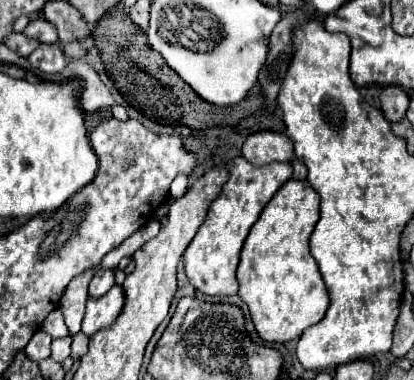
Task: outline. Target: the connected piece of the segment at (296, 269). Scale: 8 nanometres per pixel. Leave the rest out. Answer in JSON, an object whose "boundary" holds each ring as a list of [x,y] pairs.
{"boundary":[[[289,180],[285,182],[277,194],[269,200],[263,208],[259,220],[253,224],[237,268],[237,282],[239,282],[239,298],[249,306],[251,320],[257,328],[257,334],[265,342],[291,342],[297,340],[305,328],[317,324],[327,310],[329,296],[315,264],[315,258],[309,254],[309,234],[319,218],[319,198],[317,192],[309,186],[307,180]]]}

